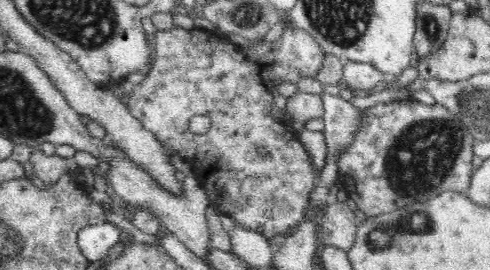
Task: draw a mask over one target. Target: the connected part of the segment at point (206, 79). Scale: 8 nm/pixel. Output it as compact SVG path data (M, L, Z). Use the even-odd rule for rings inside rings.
M207 28L205 32L198 36L198 40L188 40L188 42L196 42L192 44L188 50L196 50L198 54L154 54L150 67L145 74L144 79L137 84L129 94L129 100L126 106L129 112L143 125L143 128L152 132L158 141L164 146L172 146L175 153L180 155L184 161L192 166L195 175L204 180L204 191L206 191L206 198L212 202L212 206L219 212L226 212L230 214L230 218L236 218L240 226L252 232L262 234L266 239L273 239L274 236L283 236L290 232L290 228L294 230L294 226L298 224L300 219L303 219L302 212L307 202L307 197L310 196L311 189L314 188L316 179L316 171L314 163L308 157L306 147L303 144L296 142L296 136L290 134L288 130L284 130L284 126L280 126L278 122L272 120L272 107L274 102L274 94L278 92L274 84L298 84L298 80L310 80L310 76L317 76L322 66L324 66L325 53L321 46L316 42L316 39L308 34L306 30L300 28L286 28L278 40L273 43L265 43L262 38L252 40L254 46L244 49L227 40L226 37L220 36L214 30ZM193 116L207 116L210 118L212 126L206 134L194 134L190 131L190 119Z

